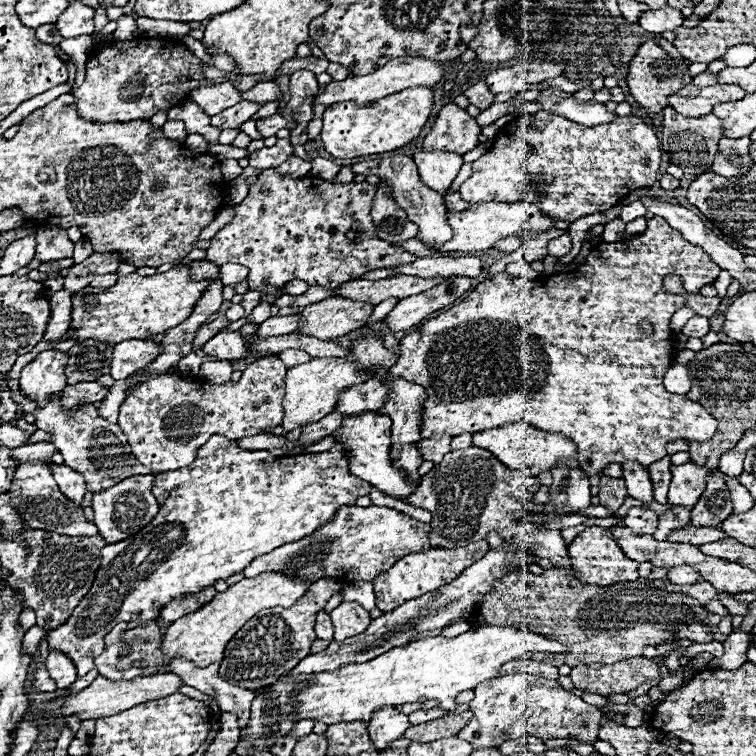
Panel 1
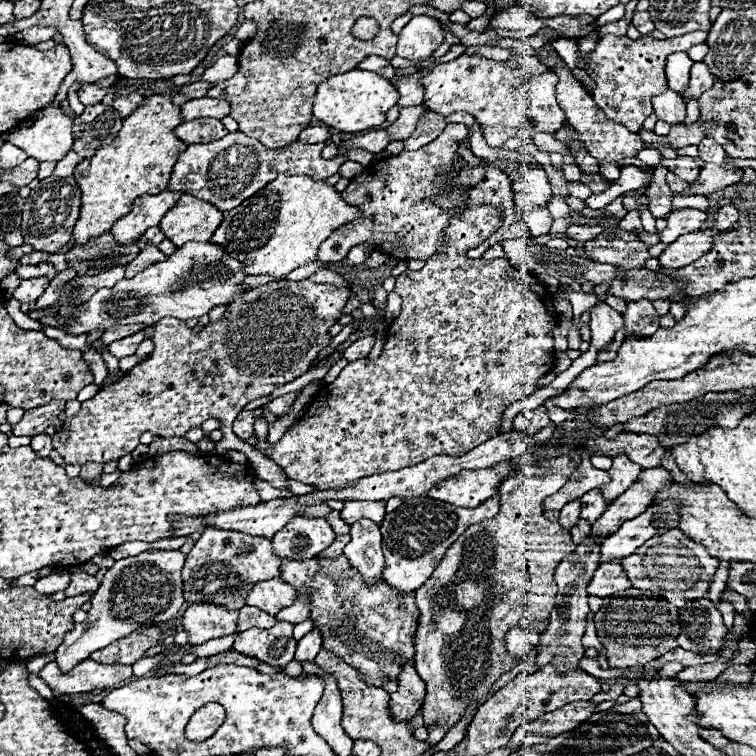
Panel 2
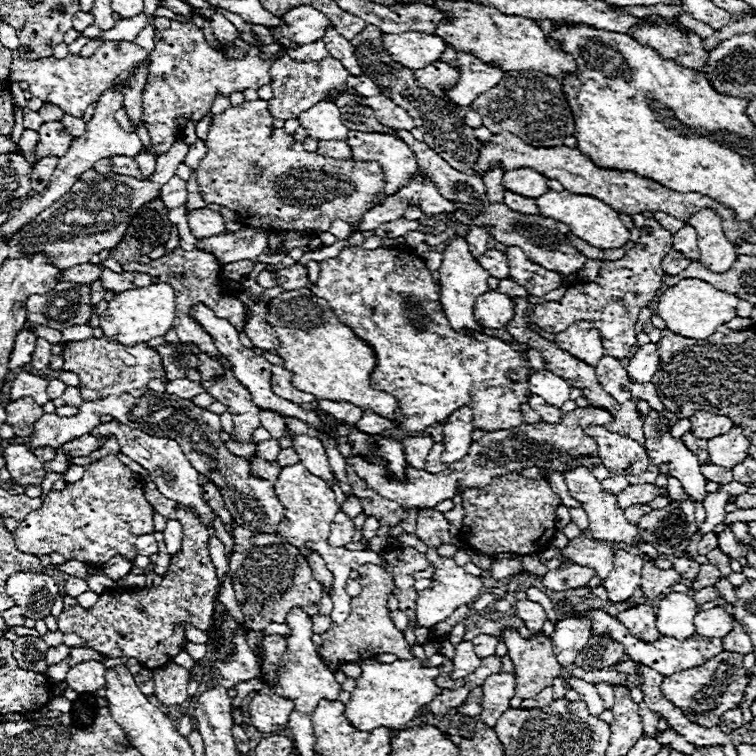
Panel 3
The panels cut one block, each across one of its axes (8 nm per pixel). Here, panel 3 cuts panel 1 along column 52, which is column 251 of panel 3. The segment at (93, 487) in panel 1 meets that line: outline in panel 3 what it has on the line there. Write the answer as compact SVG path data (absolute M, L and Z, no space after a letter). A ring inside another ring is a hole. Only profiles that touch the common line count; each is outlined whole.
M194 346L194 354L202 358L202 364L198 366L198 372L202 374L200 382L208 388L210 394L222 404L228 406L228 412L234 418L234 436L240 444L256 444L252 438L252 432L260 428L258 418L258 406L252 402L250 392L234 378L232 372L222 370L218 360L212 360L210 356L202 354Z

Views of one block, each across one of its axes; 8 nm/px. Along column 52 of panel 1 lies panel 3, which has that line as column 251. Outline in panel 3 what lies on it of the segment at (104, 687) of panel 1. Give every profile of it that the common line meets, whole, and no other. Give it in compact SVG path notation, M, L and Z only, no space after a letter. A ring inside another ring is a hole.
M270 688L258 690L248 706L252 726L256 726L260 732L272 734L280 732L288 724L290 710L294 710L294 702L274 694Z

